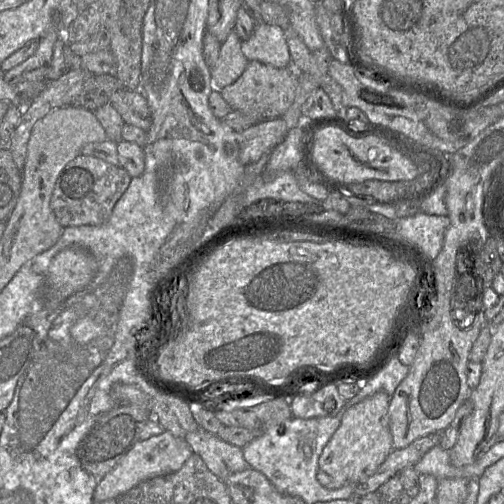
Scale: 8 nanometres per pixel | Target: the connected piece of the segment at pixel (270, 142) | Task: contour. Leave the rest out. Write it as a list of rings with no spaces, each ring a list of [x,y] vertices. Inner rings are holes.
[[[281,117],[255,124],[240,132],[239,161],[249,165],[271,151],[284,139],[288,132],[286,122]]]

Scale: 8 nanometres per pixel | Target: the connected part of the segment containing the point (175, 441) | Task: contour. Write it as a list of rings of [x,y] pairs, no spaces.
[[[167,430],[146,440],[139,440],[110,472],[98,479],[93,500],[102,502],[115,498],[141,482],[174,473],[192,454],[193,451],[184,438],[176,437]]]

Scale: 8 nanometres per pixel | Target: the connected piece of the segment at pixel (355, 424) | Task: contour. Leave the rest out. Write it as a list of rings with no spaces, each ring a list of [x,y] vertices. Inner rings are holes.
[[[379,391],[349,407],[319,457],[319,470],[334,478],[346,478],[347,483],[355,485],[373,475],[394,450],[388,417],[390,401],[386,392]]]

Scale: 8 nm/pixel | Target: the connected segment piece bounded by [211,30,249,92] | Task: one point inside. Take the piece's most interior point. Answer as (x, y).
(231, 63)

